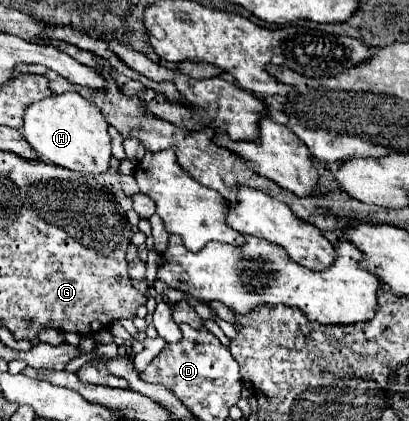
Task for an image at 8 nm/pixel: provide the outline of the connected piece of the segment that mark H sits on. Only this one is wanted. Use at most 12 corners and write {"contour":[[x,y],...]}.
{"contour":[[76,92],[26,110],[20,132],[44,162],[110,170],[108,122]]}

